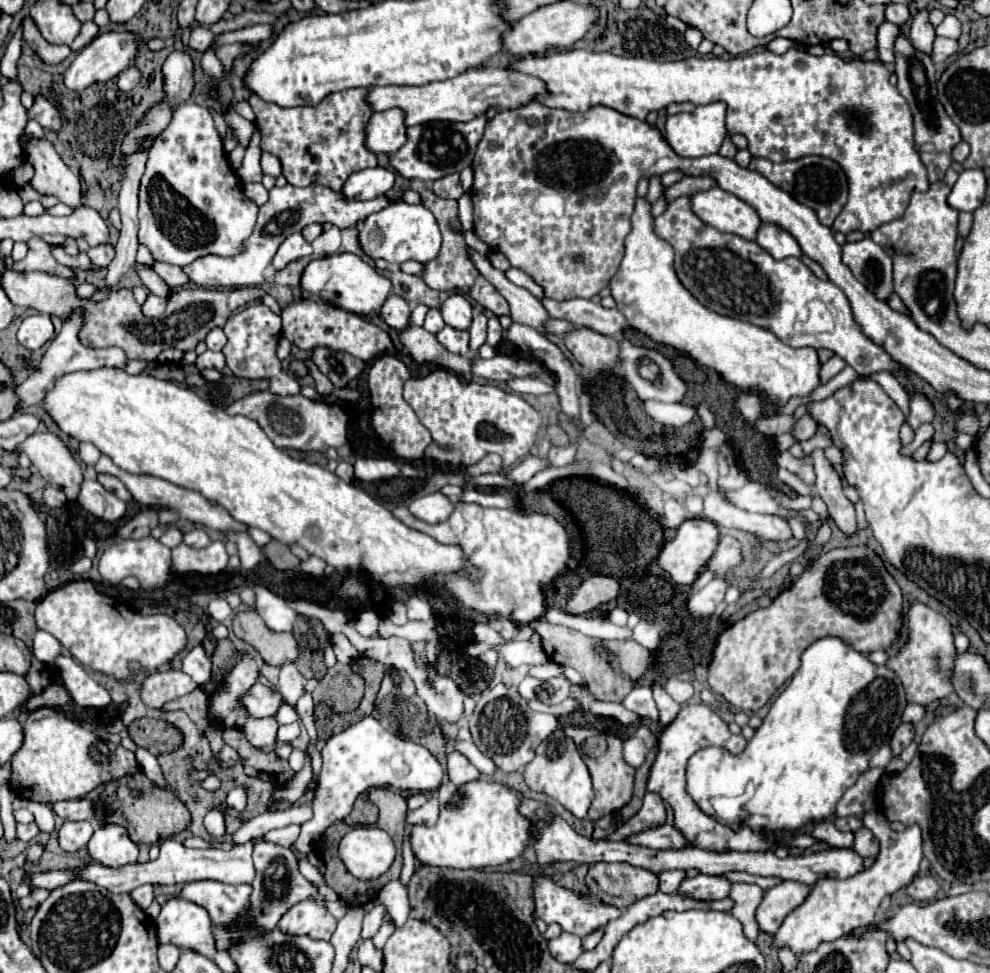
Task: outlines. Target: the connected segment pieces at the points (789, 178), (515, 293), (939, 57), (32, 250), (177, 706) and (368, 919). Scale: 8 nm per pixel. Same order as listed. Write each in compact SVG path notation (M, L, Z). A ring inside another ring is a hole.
M804 156L804 158L792 160L792 162L780 162L780 164L770 162L766 158L752 158L748 168L762 174L764 178L768 178L776 188L788 192L800 204L812 208L824 226L832 226L834 218L840 214L840 210L846 204L846 198L848 198L846 176L844 176L842 168L828 158Z
M468 250L476 268L480 270L480 274L490 280L496 290L508 300L510 304L510 318L512 322L520 322L520 324L526 324L526 326L532 326L532 328L542 328L542 324L550 318L544 310L544 306L540 304L538 298L534 298L526 288L520 288L512 282L506 280L504 272L502 270L496 270L488 258L476 254L474 250Z
M936 38L934 40L934 48L932 48L932 60L934 62L944 62L952 56L958 54L958 42L952 38Z
M32 238L28 242L28 254L24 260L14 262L12 270L16 272L44 272L50 276L62 276L62 278L74 278L74 272L68 266L62 266L56 262L56 258L50 252L50 244L42 242L40 238Z
M200 688L192 690L190 694L186 694L186 696L180 698L180 700L168 702L168 704L162 706L162 708L164 708L164 710L184 710L184 712L190 716L190 720L196 724L198 732L204 734L204 730L206 730L208 700L206 700L206 694L204 694ZM200 698L202 698L202 700L200 700Z
M374 906L374 908L372 908L372 912L364 916L364 922L362 922L362 932L360 932L360 940L374 938L374 934L378 932L378 928L380 928L380 924L382 924L384 914L386 914L384 906Z

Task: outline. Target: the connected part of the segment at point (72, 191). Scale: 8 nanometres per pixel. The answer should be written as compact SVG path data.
M22 134L20 138L26 160L34 166L32 186L38 194L56 196L70 208L82 206L80 180L78 176L60 160L52 142L48 138L30 138Z

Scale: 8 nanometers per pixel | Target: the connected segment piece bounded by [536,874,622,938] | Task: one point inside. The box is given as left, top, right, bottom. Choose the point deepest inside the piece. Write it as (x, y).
(580, 915)

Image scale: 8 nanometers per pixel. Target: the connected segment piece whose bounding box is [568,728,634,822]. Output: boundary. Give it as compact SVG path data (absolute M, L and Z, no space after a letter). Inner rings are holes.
M572 728L568 732L576 744L606 744L604 746L604 752L584 752L582 754L582 760L586 762L588 770L590 770L590 776L592 776L592 782L594 782L594 800L592 800L592 806L588 810L588 820L596 822L598 818L606 816L606 814L612 814L614 810L620 810L622 806L626 806L632 798L632 784L634 784L634 768L628 766L622 758L622 740L618 736L612 736L612 734L592 734L588 736L588 732L584 728Z

